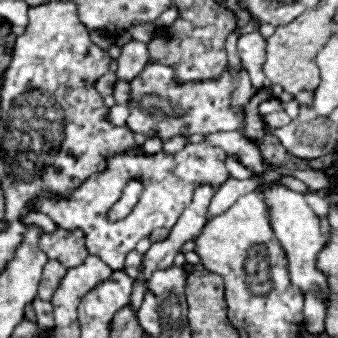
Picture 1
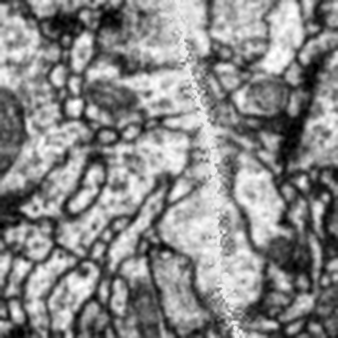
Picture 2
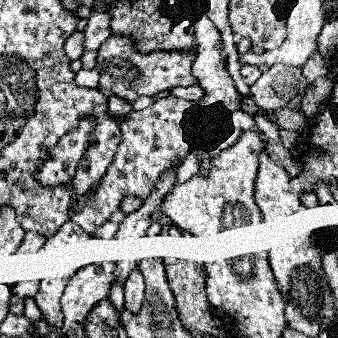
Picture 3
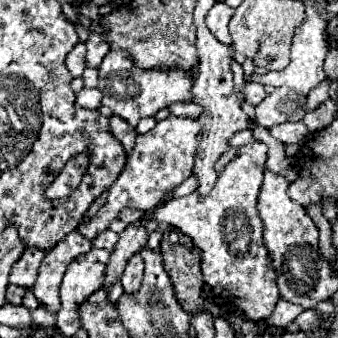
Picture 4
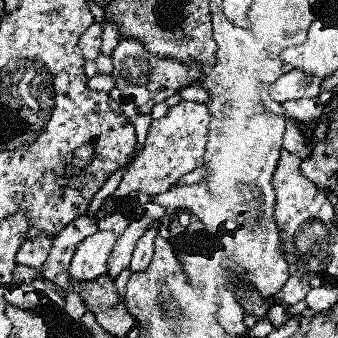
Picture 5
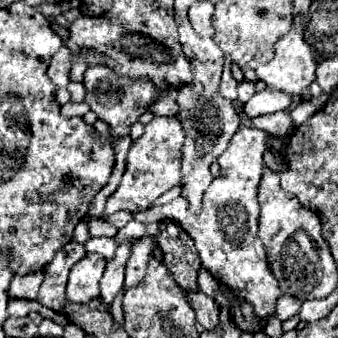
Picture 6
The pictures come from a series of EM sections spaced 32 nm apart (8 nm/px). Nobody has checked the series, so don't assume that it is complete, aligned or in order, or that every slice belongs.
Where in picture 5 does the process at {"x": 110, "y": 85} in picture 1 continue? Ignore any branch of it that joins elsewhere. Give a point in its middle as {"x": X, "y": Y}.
{"x": 90, "y": 43}

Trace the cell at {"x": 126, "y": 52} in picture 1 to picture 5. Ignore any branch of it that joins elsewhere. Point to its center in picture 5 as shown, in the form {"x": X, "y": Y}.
{"x": 111, "y": 32}

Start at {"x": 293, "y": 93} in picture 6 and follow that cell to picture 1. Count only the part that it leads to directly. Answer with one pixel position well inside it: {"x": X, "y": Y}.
{"x": 337, "y": 63}

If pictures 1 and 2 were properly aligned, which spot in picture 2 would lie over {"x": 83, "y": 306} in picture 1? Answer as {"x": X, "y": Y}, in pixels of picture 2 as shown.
{"x": 53, "y": 299}

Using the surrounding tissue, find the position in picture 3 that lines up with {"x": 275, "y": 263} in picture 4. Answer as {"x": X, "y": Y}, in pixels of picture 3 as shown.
{"x": 280, "y": 287}

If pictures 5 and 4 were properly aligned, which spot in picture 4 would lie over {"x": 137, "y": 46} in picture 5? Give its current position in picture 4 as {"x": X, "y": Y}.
{"x": 121, "y": 62}

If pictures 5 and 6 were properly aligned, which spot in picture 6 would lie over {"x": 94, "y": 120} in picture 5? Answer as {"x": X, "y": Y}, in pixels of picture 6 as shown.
{"x": 73, "y": 145}

